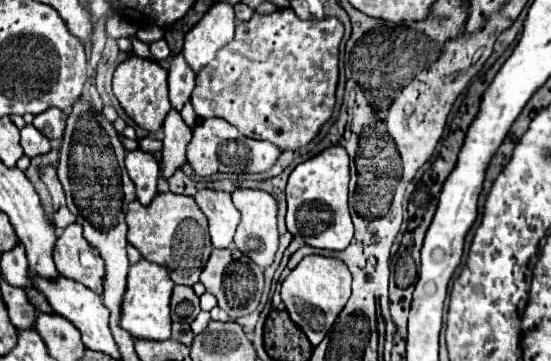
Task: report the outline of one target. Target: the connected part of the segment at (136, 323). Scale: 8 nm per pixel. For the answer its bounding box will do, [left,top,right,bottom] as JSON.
[120,260,172,340]

